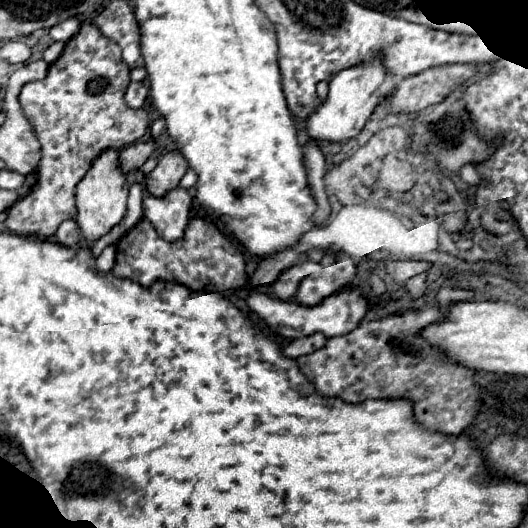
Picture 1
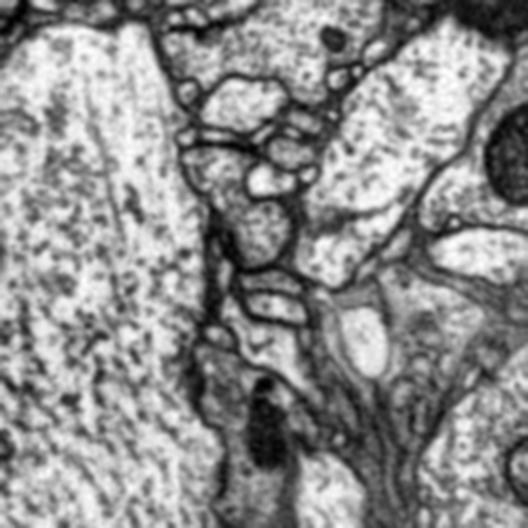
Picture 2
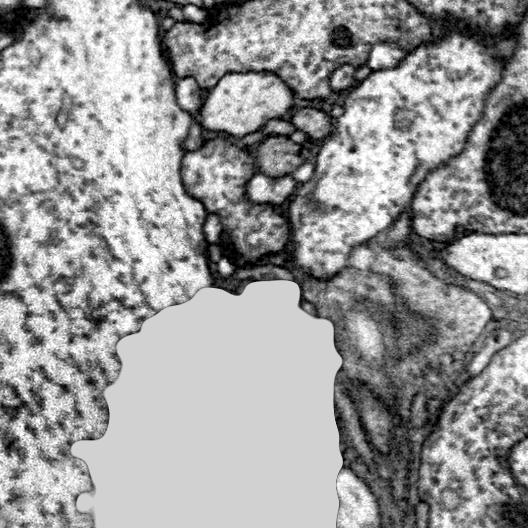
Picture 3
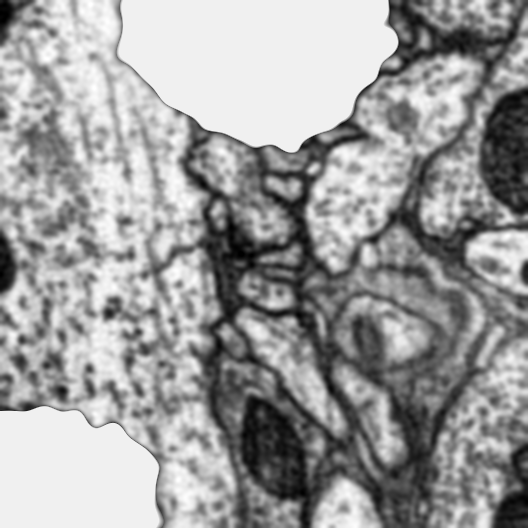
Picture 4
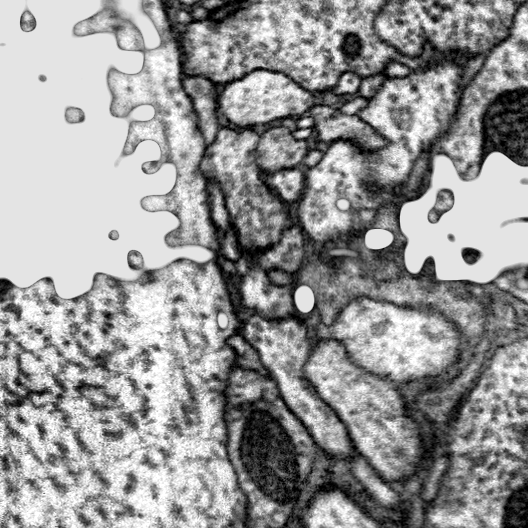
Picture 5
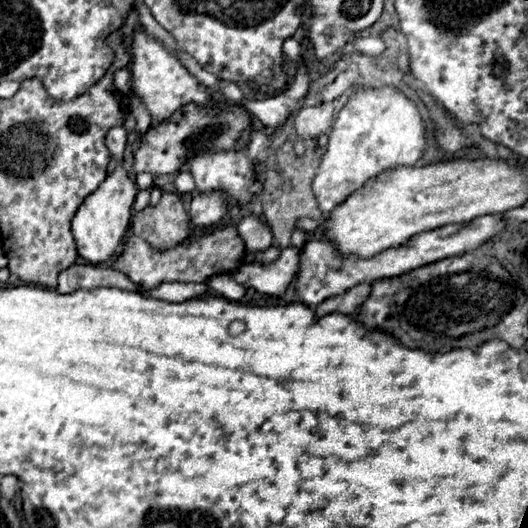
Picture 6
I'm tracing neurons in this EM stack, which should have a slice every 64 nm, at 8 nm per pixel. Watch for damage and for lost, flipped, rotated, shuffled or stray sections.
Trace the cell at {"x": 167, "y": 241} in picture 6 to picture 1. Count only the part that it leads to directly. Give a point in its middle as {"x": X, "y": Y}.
{"x": 164, "y": 176}

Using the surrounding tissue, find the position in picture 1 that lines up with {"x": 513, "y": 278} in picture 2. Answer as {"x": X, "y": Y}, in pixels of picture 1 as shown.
{"x": 401, "y": 72}

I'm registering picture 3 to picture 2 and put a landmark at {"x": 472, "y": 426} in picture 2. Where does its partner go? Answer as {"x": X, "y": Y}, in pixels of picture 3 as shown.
{"x": 472, "y": 421}

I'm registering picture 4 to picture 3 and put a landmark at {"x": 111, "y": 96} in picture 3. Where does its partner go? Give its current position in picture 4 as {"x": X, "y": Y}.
{"x": 107, "y": 95}

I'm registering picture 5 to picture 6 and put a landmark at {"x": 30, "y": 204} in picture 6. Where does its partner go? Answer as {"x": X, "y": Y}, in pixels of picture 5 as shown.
{"x": 268, "y": 25}

